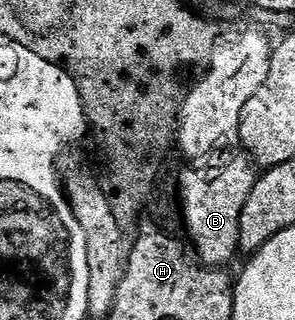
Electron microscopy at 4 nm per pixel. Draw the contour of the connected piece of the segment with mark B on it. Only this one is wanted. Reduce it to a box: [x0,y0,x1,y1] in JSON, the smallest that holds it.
[180,156,256,267]

